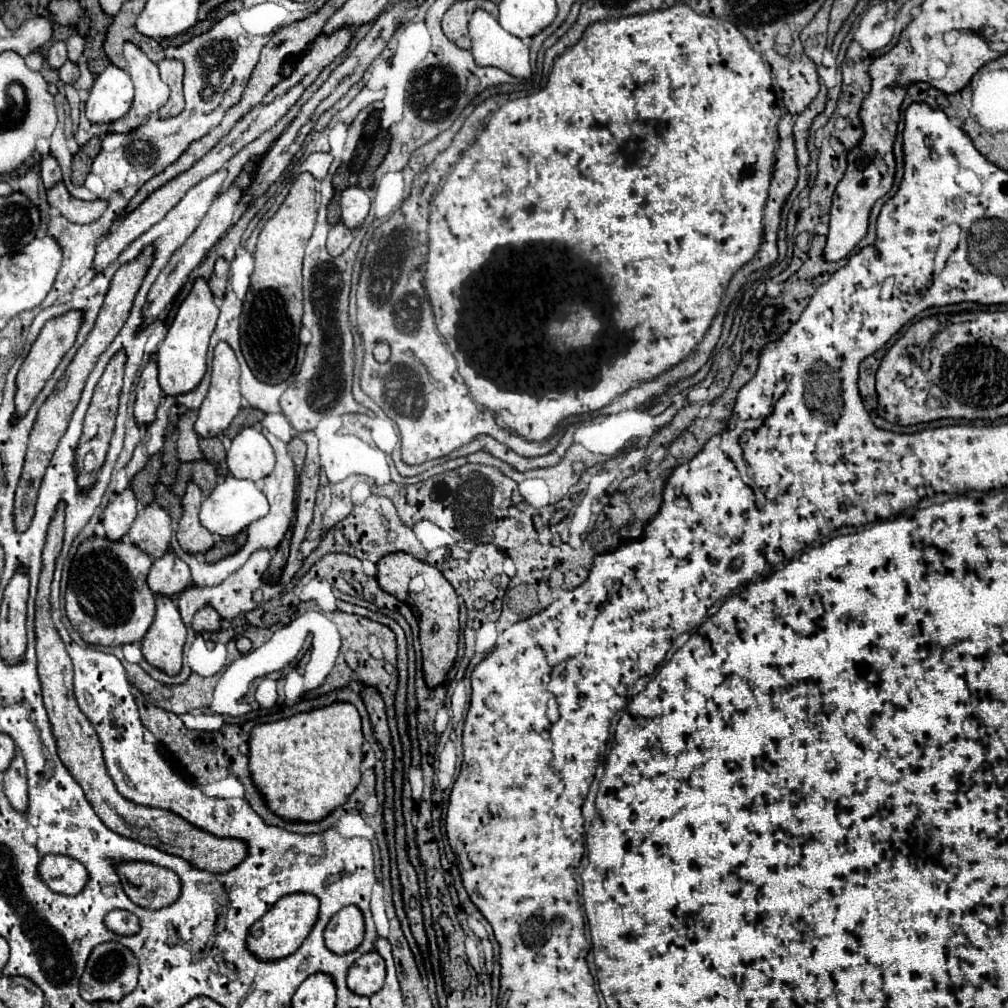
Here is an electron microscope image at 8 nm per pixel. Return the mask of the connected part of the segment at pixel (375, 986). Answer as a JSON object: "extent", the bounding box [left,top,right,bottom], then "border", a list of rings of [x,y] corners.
{"extent":[348,952,386,996],"border":[[[378,952],[362,954],[348,970],[348,988],[360,996],[372,996],[384,986],[386,964]]]}

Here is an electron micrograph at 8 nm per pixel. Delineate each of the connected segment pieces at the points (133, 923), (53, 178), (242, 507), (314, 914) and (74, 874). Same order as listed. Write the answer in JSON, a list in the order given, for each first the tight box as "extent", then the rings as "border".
[{"extent":[106,910,140,936],"border":[[[112,910],[108,916],[106,916],[106,926],[108,930],[116,932],[116,934],[122,934],[122,936],[130,936],[130,934],[136,934],[140,932],[140,920],[136,914],[128,912],[128,910]]]},{"extent":[40,154,62,190],"border":[[[48,154],[48,156],[42,156],[42,162],[40,162],[40,168],[42,168],[42,182],[44,182],[44,188],[50,190],[54,184],[58,184],[62,180],[62,172],[60,172],[60,166],[58,162]]]},{"extent":[200,476,268,536],"border":[[[224,476],[218,480],[216,488],[204,498],[200,506],[200,522],[212,532],[220,536],[234,536],[250,522],[268,514],[268,500],[262,490],[256,488],[252,480],[238,480],[234,476]]]},{"extent":[248,894,320,960],"border":[[[288,894],[280,898],[252,928],[248,934],[248,948],[252,954],[256,954],[262,960],[278,960],[284,956],[290,956],[300,948],[300,944],[308,938],[312,926],[318,920],[318,906],[320,900],[314,894]]]},{"extent":[38,854,88,894],"border":[[[48,854],[40,860],[38,874],[42,882],[60,894],[78,894],[84,890],[88,884],[88,870],[84,864],[70,856],[58,856],[58,854]]]}]

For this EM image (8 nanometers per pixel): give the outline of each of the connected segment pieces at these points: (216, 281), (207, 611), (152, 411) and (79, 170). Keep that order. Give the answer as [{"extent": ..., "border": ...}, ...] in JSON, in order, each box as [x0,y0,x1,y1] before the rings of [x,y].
[{"extent":[208,258,230,298],"border":[[[218,258],[216,260],[216,266],[214,266],[214,272],[208,280],[210,284],[210,290],[216,298],[222,298],[224,292],[226,292],[226,282],[228,282],[228,270],[230,270],[230,264],[224,260],[224,258]]]},{"extent":[192,606,220,632],"border":[[[204,606],[194,614],[192,628],[196,632],[216,632],[220,630],[220,614],[212,606]]]},{"extent":[134,358,162,424],"border":[[[152,358],[136,384],[136,406],[134,406],[134,416],[138,424],[150,424],[156,418],[156,408],[162,400],[162,388],[158,384],[158,366],[156,360]]]},{"extent":[72,138,102,186],"border":[[[92,138],[78,150],[78,154],[74,154],[74,160],[72,160],[72,182],[76,182],[78,186],[84,184],[84,180],[86,180],[86,176],[90,172],[92,160],[100,152],[100,144],[102,144],[100,138]]]}]

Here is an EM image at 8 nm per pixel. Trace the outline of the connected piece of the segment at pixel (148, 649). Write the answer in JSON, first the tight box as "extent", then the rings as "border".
{"extent":[140,596,186,676],"border":[[[156,596],[154,622],[140,642],[144,658],[170,676],[178,674],[182,668],[184,640],[186,628],[176,602],[168,596]]]}

